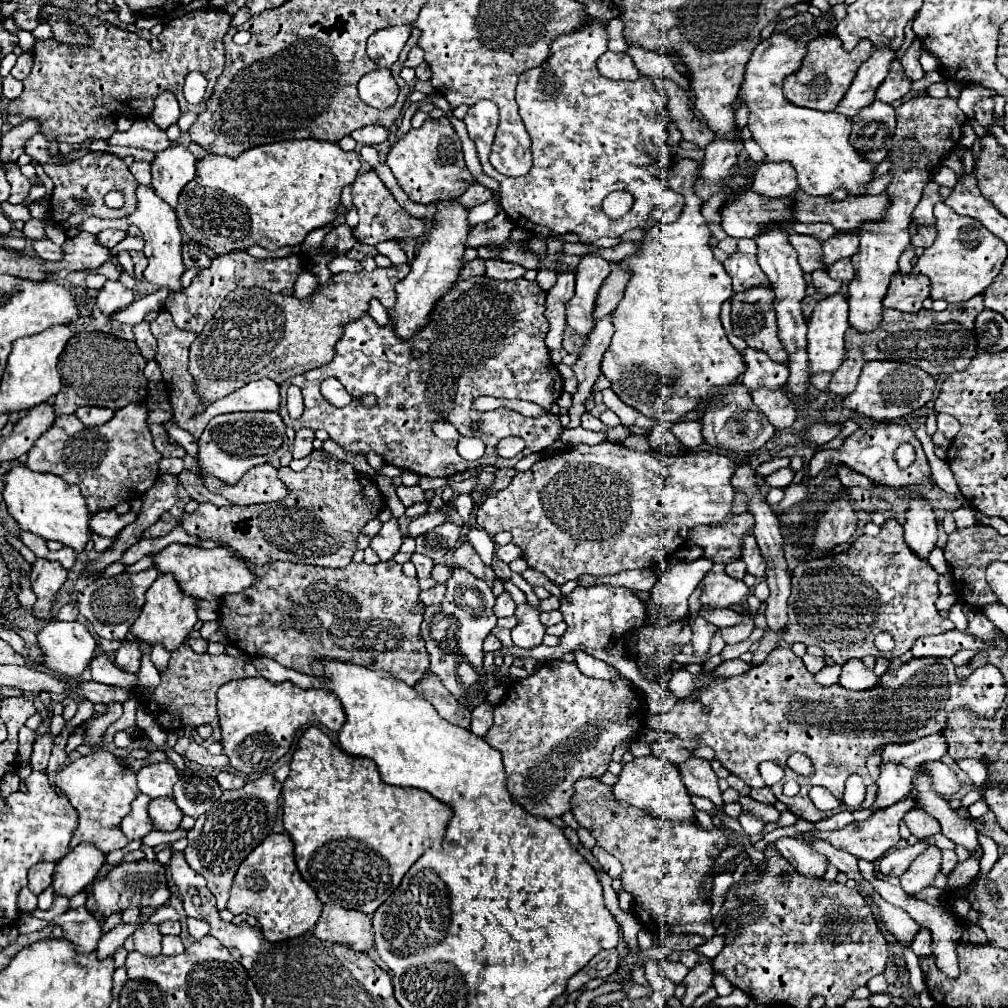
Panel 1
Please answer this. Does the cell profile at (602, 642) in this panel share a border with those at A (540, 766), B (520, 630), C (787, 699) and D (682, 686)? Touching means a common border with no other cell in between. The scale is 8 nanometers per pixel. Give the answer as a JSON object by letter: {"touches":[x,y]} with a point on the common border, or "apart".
{"A":{"touches":[628,679]},"B":{"touches":[526,649]},"C":{"touches":[668,710]},"D":{"touches":[673,695]}}

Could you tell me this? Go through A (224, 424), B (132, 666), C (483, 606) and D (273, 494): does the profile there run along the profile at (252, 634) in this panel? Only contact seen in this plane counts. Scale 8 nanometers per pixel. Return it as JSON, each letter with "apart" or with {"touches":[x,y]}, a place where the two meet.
{"A":"apart","B":"apart","C":{"touches":[424,640]},"D":"apart"}

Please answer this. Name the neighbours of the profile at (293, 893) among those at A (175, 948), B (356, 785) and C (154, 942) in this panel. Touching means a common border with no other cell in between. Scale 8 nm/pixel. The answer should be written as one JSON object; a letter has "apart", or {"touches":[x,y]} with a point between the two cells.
{"A":"apart","B":{"touches":[300,872]},"C":"apart"}

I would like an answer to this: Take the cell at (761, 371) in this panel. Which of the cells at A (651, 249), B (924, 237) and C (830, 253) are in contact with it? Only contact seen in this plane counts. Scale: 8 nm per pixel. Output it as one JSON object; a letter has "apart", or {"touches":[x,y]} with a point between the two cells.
{"A":{"touches":[745,369]},"B":"apart","C":"apart"}

